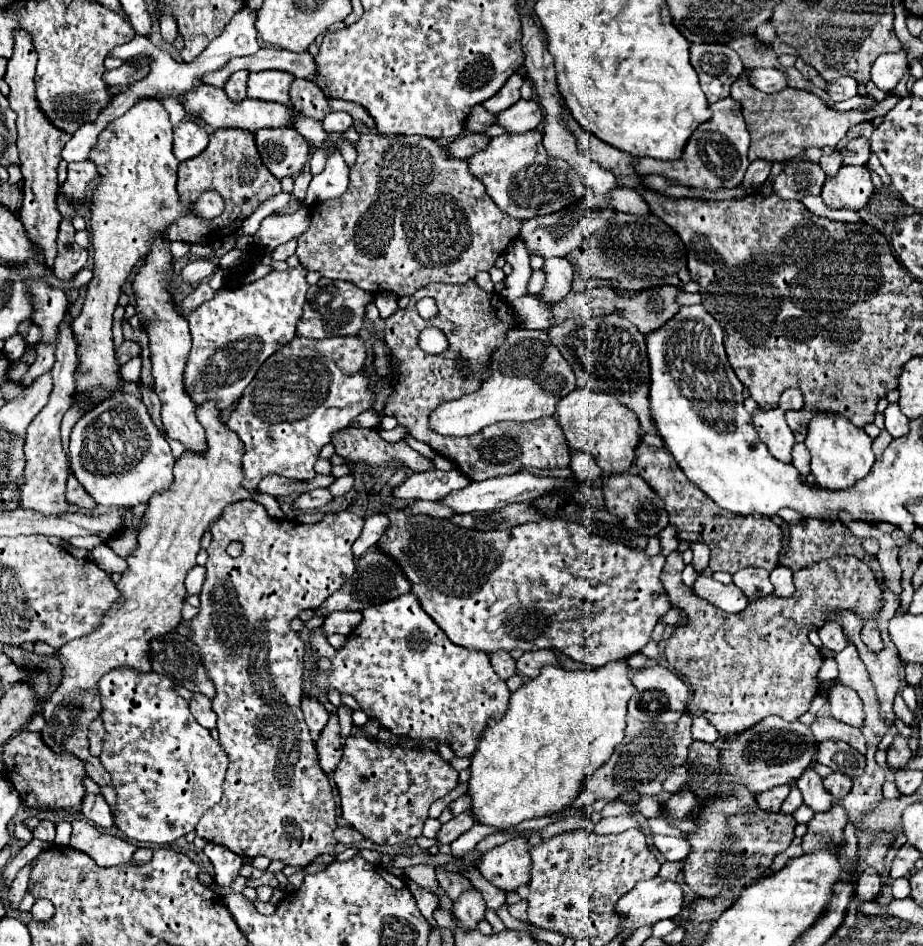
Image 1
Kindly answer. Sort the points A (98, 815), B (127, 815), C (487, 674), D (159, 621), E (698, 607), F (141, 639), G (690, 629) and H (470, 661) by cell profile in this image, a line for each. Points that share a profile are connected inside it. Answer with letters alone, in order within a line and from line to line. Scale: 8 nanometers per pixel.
A
B
C H
D F
E G

